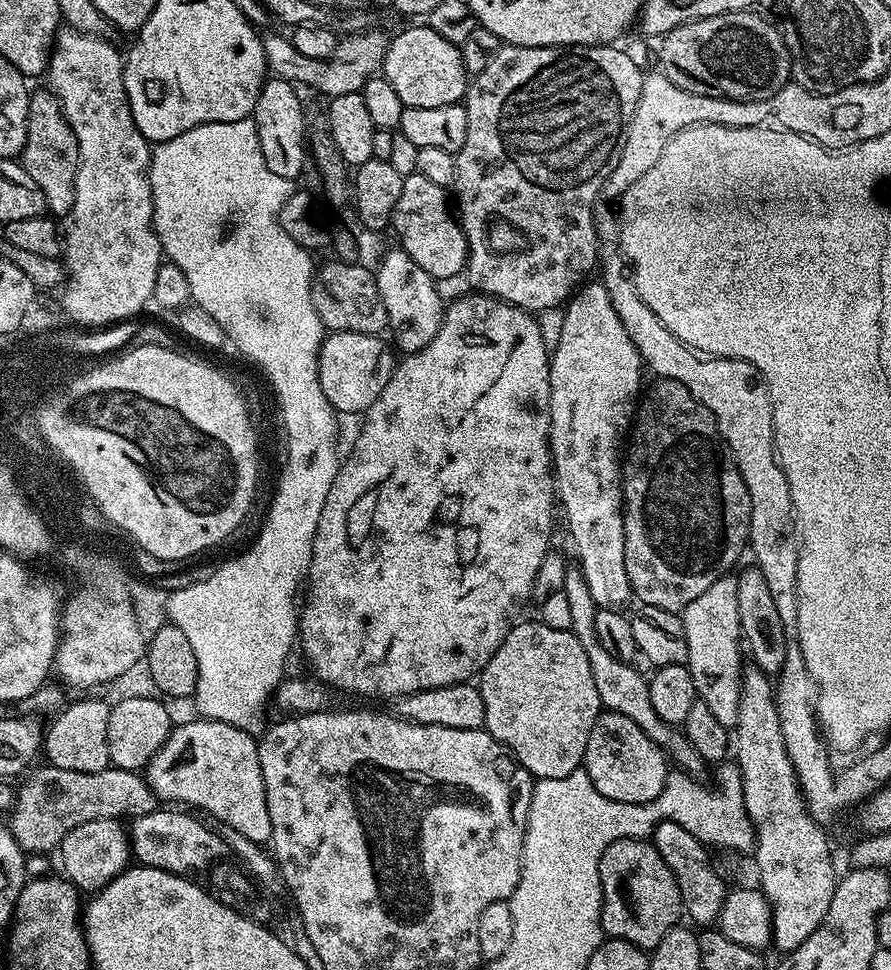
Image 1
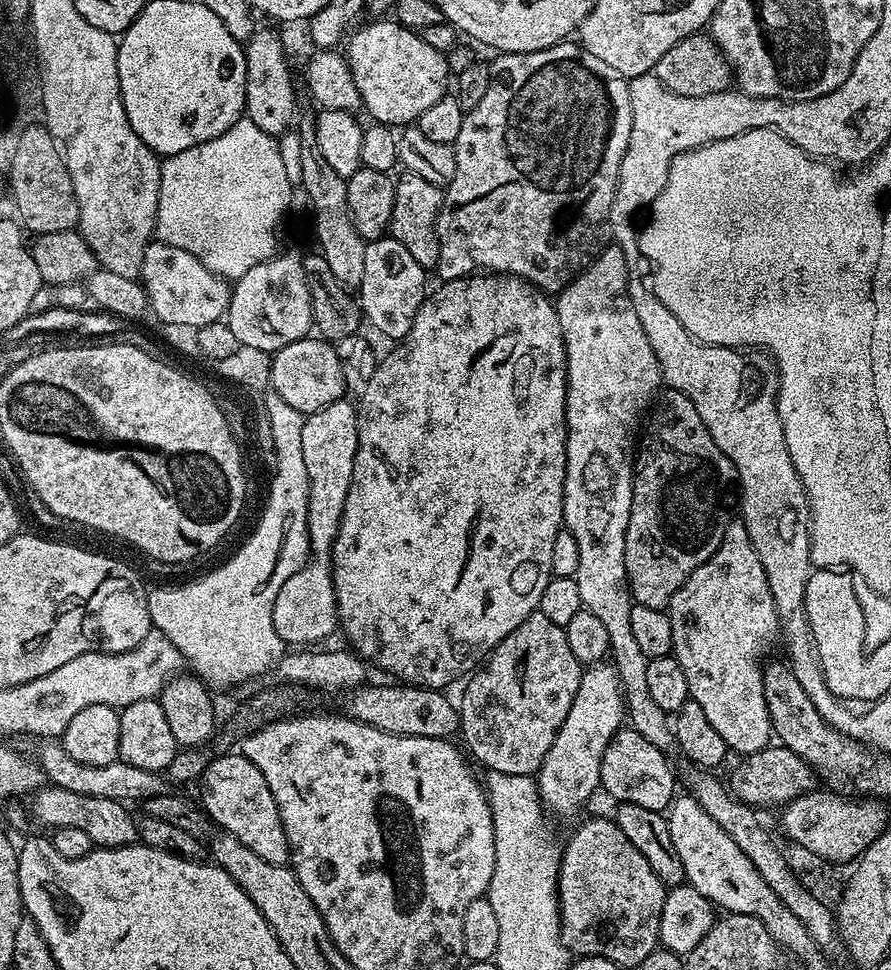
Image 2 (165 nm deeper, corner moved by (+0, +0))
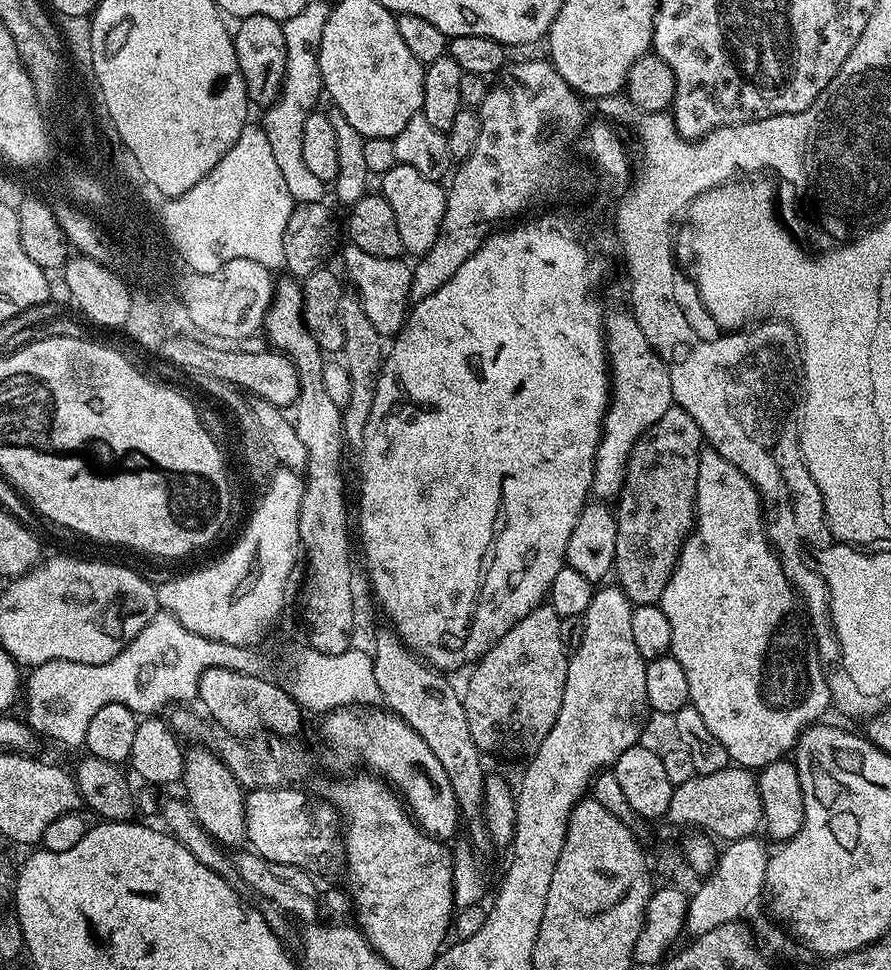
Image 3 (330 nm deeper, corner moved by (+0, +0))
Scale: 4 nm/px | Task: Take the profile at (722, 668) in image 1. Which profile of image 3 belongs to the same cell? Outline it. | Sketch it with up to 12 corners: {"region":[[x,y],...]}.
{"region":[[701,451],[659,606],[733,765],[832,704],[762,497]]}

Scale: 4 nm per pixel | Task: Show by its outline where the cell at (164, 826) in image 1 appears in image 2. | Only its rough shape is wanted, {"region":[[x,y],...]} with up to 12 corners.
{"region":[[41,786],[30,812],[48,830],[78,826],[93,845],[137,843],[119,800]]}

